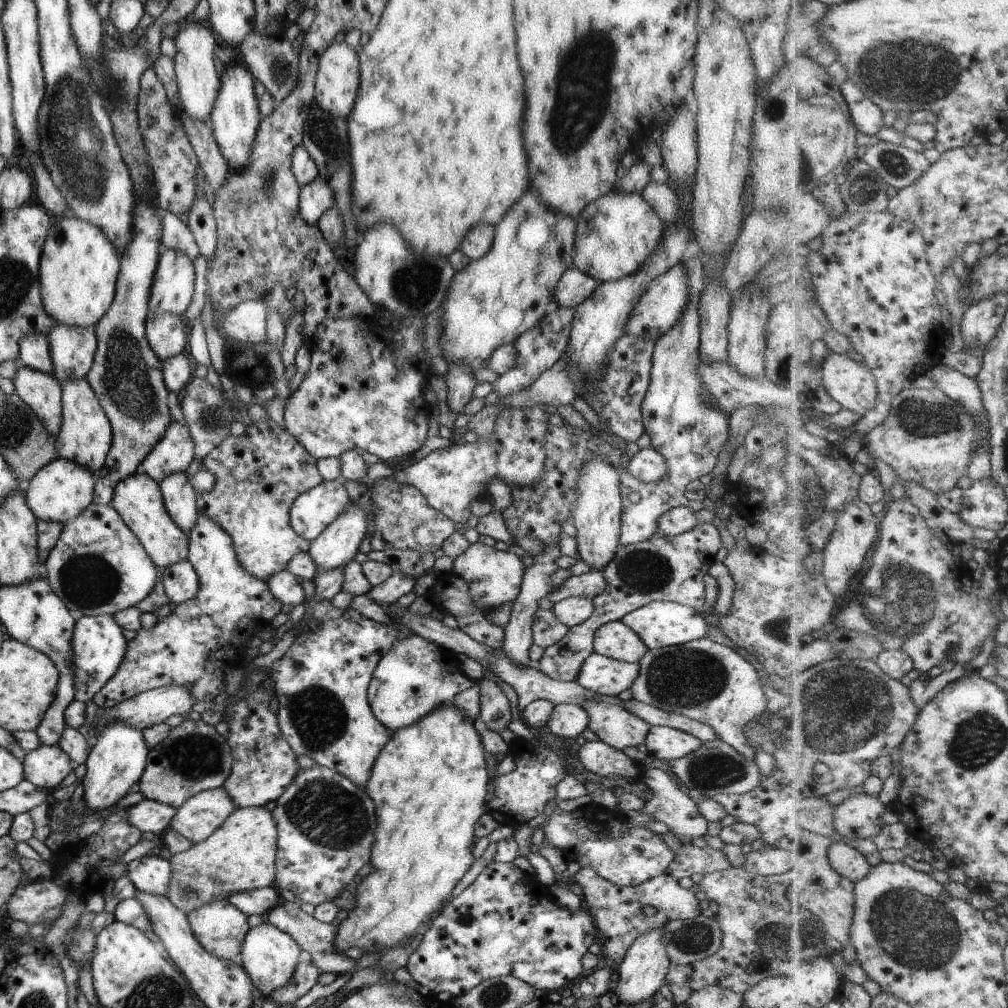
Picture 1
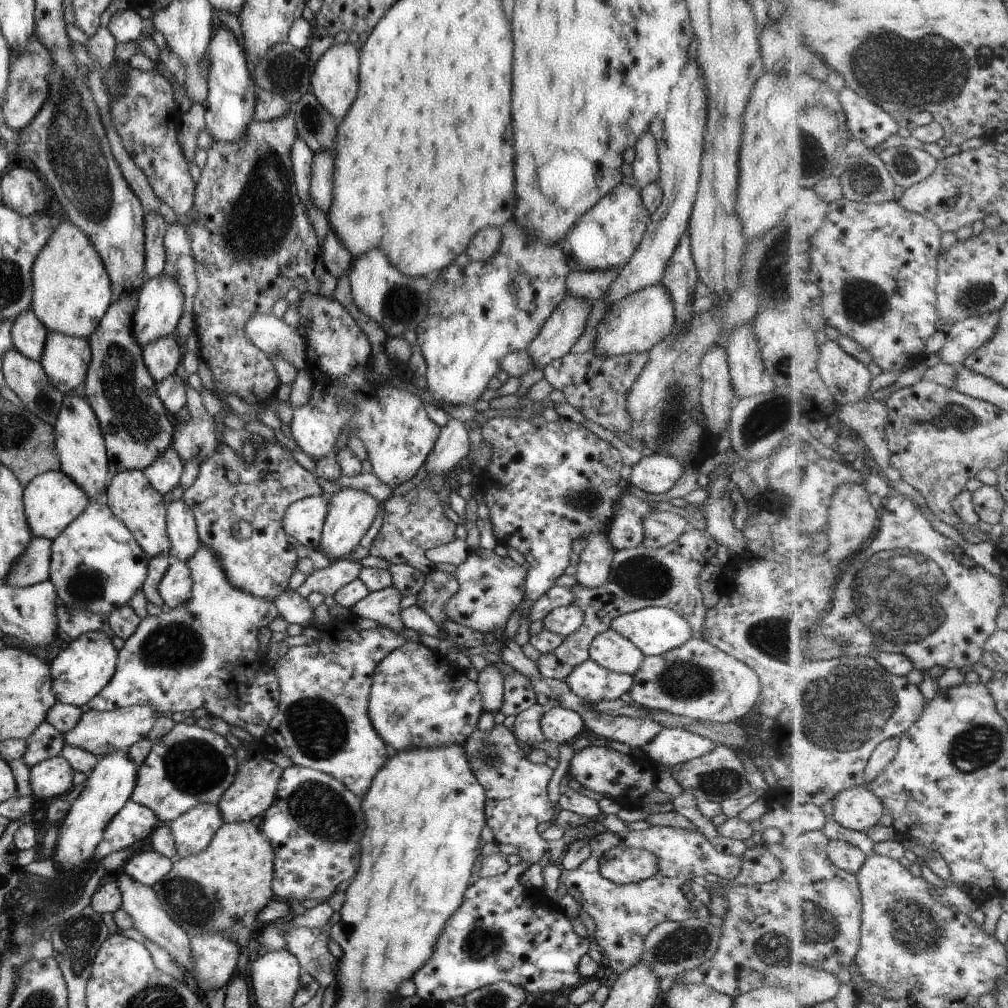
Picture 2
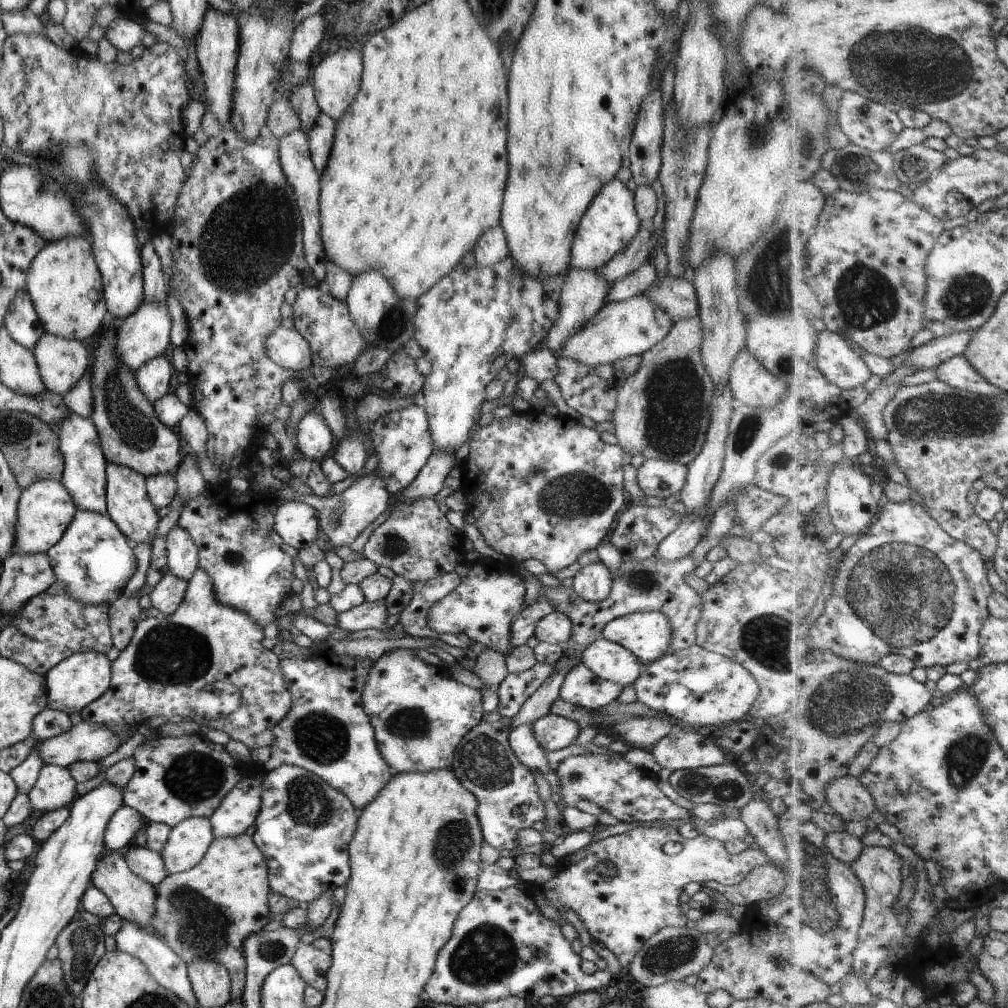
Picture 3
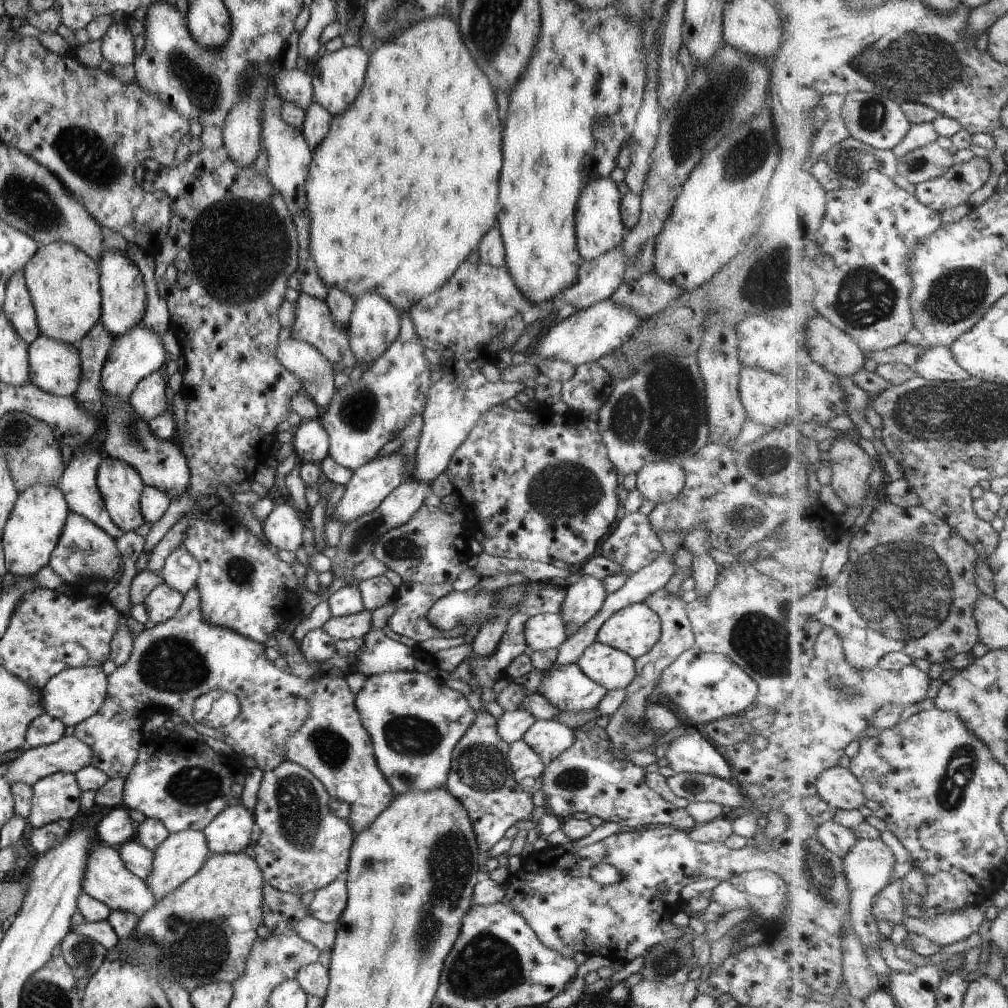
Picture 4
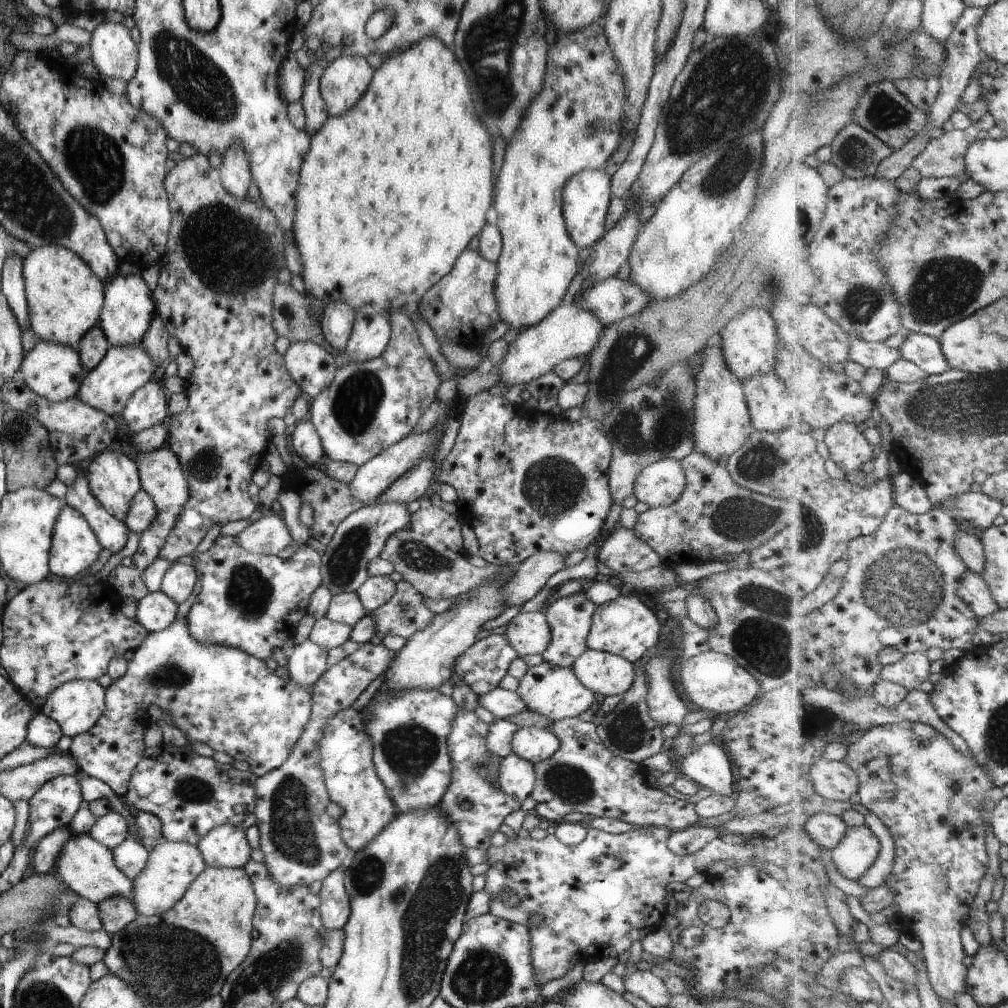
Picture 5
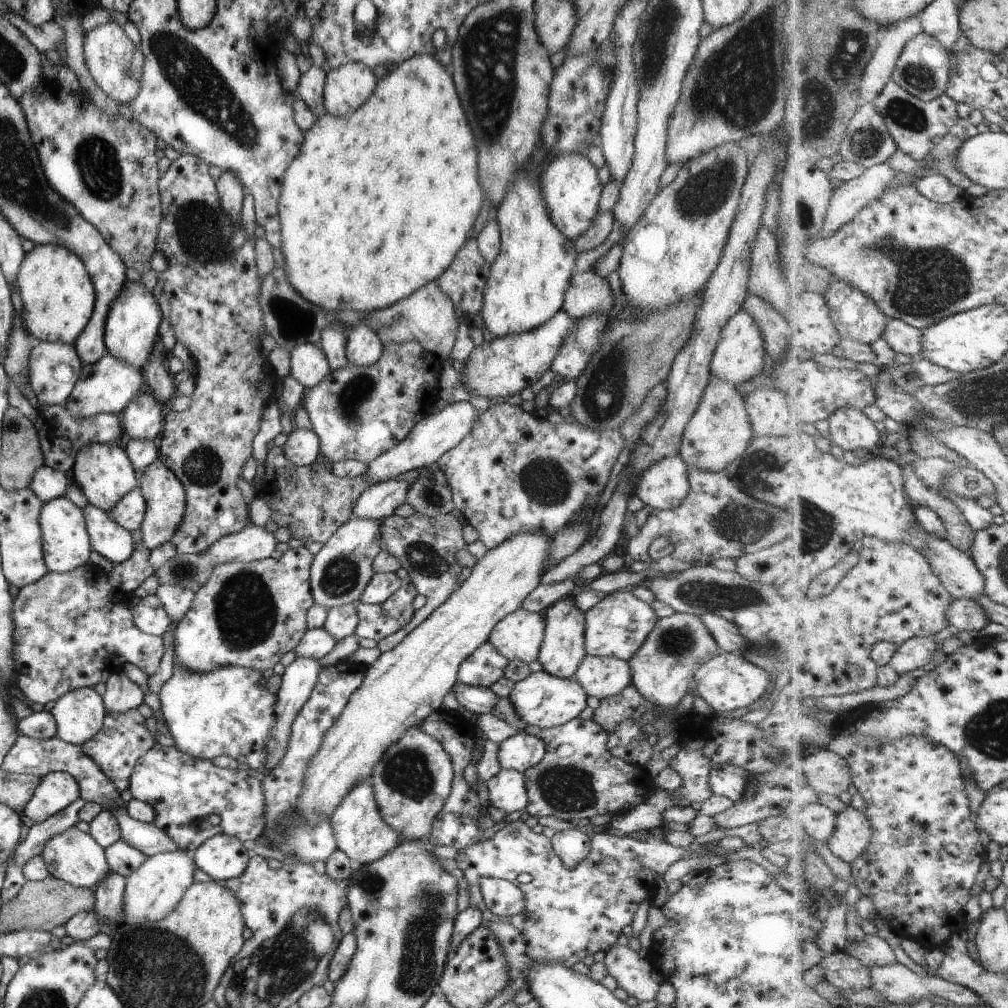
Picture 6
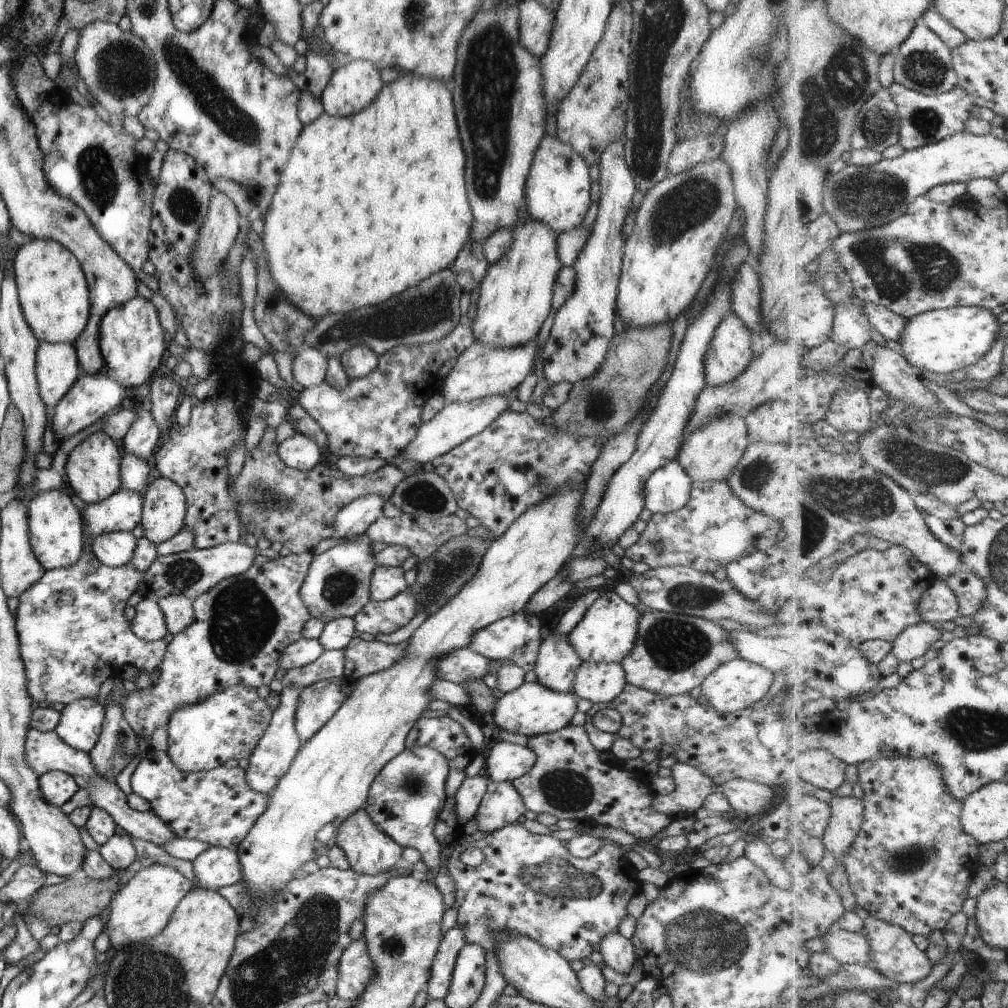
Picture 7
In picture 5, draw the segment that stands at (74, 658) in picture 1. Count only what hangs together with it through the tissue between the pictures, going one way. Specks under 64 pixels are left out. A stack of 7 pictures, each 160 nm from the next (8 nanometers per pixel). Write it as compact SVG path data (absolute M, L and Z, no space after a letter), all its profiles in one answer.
M79 679L54 688L39 710L52 718L69 738L85 733L104 711L104 690L97 681Z

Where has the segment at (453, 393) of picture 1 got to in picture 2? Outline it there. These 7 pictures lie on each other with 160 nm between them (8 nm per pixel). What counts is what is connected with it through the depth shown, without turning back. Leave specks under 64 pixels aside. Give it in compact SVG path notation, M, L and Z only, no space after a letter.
M449 417L440 427L433 448L424 460L426 472L429 475L445 475L467 455L468 444L467 431L463 423Z

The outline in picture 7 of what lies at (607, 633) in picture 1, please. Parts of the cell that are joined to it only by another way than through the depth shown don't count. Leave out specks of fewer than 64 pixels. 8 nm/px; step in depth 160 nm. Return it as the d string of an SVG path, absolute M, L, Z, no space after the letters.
M581 661L573 678L572 692L578 699L600 706L610 702L623 690L625 674L621 664Z

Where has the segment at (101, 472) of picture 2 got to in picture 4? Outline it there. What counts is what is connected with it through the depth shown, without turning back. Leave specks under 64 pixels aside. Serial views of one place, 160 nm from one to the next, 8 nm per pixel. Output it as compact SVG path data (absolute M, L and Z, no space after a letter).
M95 443L85 444L72 450L72 456L56 482L56 487L63 493L67 508L71 513L88 518L94 525L105 531L113 540L124 532L119 530L106 512L104 502L99 490L97 490L96 474L101 457L95 450Z

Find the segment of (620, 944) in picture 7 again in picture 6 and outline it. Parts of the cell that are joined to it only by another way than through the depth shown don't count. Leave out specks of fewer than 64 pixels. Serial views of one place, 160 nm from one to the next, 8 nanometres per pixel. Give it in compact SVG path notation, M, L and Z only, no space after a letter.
M617 942L604 953L602 963L620 989L639 1002L654 998L659 983L654 981L651 966L645 957L640 958L630 947Z

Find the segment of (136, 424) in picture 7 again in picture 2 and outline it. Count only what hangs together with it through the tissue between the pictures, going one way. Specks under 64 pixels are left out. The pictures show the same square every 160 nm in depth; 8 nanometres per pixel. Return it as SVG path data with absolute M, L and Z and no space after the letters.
M175 333L143 346L141 358L149 376L156 382L176 373L182 358L180 342Z

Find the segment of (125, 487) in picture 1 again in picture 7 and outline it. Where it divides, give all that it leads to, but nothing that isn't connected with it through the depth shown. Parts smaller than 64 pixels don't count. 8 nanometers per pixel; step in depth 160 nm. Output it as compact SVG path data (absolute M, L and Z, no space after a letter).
M101 431L93 432L85 440L81 440L68 453L64 466L64 475L69 486L85 504L95 504L109 498L113 492L121 489L121 460L123 452L120 444L111 440Z

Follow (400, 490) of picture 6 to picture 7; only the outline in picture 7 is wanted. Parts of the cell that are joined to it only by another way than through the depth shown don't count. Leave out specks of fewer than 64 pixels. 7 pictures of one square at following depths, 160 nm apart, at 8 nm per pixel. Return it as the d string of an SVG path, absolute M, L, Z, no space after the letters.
M365 494L343 506L333 518L336 540L364 534L365 530L383 514L383 504L387 498L379 494Z

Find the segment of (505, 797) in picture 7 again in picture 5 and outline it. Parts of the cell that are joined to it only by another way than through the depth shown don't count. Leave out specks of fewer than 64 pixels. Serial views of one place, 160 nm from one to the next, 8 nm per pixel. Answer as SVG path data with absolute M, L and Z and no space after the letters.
M509 753L498 764L496 784L504 795L520 803L529 796L534 785L534 764Z

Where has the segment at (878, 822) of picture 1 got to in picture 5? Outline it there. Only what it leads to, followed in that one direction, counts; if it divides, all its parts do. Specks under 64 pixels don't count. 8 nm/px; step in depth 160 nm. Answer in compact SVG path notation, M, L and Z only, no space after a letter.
M825 758L817 761L810 768L809 780L817 793L832 801L849 801L859 792L859 777L842 760L832 761Z

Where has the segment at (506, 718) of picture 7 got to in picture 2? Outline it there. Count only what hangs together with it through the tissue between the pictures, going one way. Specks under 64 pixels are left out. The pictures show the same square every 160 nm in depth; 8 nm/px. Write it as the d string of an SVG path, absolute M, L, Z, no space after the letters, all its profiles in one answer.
M587 658L574 666L563 681L573 694L594 704L619 698L623 692L629 690L633 677L604 669Z

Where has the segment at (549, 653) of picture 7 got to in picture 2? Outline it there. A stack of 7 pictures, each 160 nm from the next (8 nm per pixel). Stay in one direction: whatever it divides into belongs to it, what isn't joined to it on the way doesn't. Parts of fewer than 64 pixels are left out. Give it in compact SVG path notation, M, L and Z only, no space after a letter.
M606 532L589 533L584 540L585 549L578 557L574 577L582 587L595 589L607 580L615 550L607 542Z

